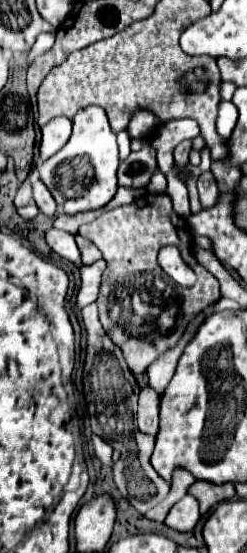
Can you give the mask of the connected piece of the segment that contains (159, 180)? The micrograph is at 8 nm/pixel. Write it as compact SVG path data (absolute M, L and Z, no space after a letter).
M156 170L156 172L152 174L152 178L150 178L150 182L148 182L146 190L148 193L165 193L166 176L164 176L160 170Z

